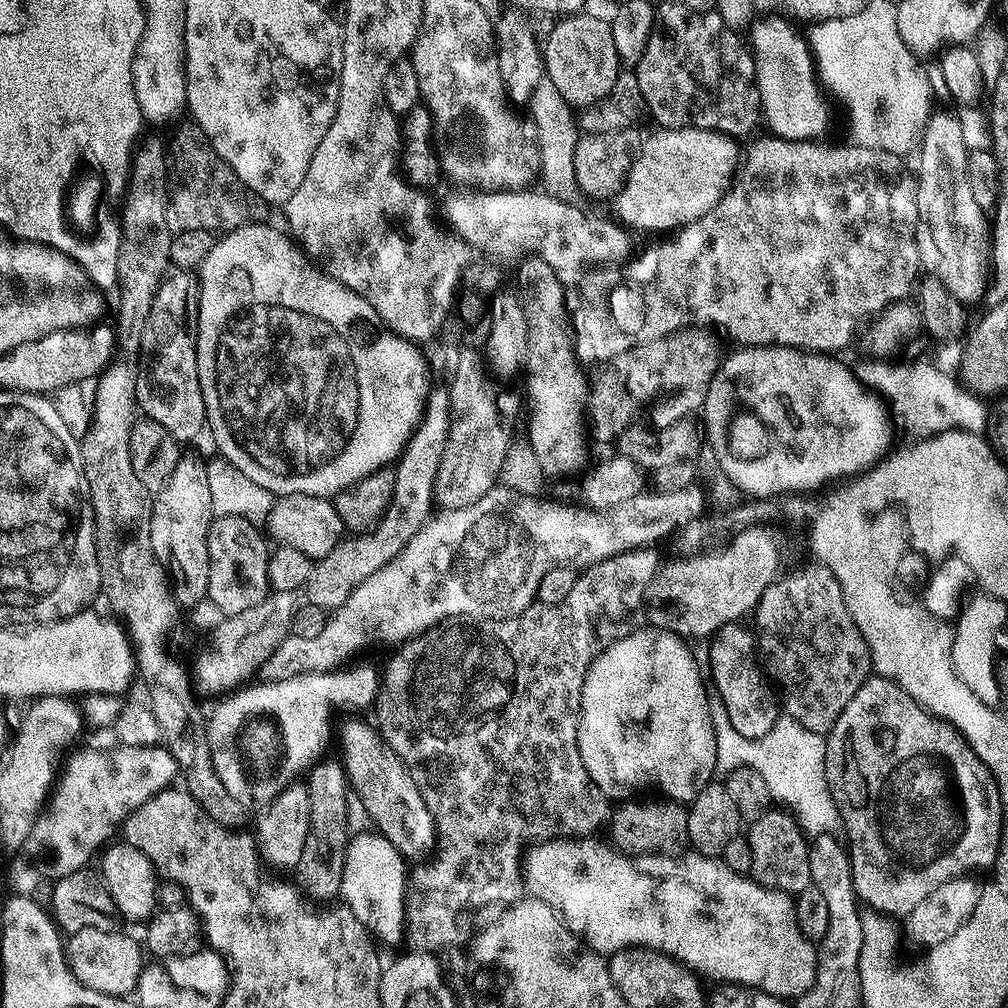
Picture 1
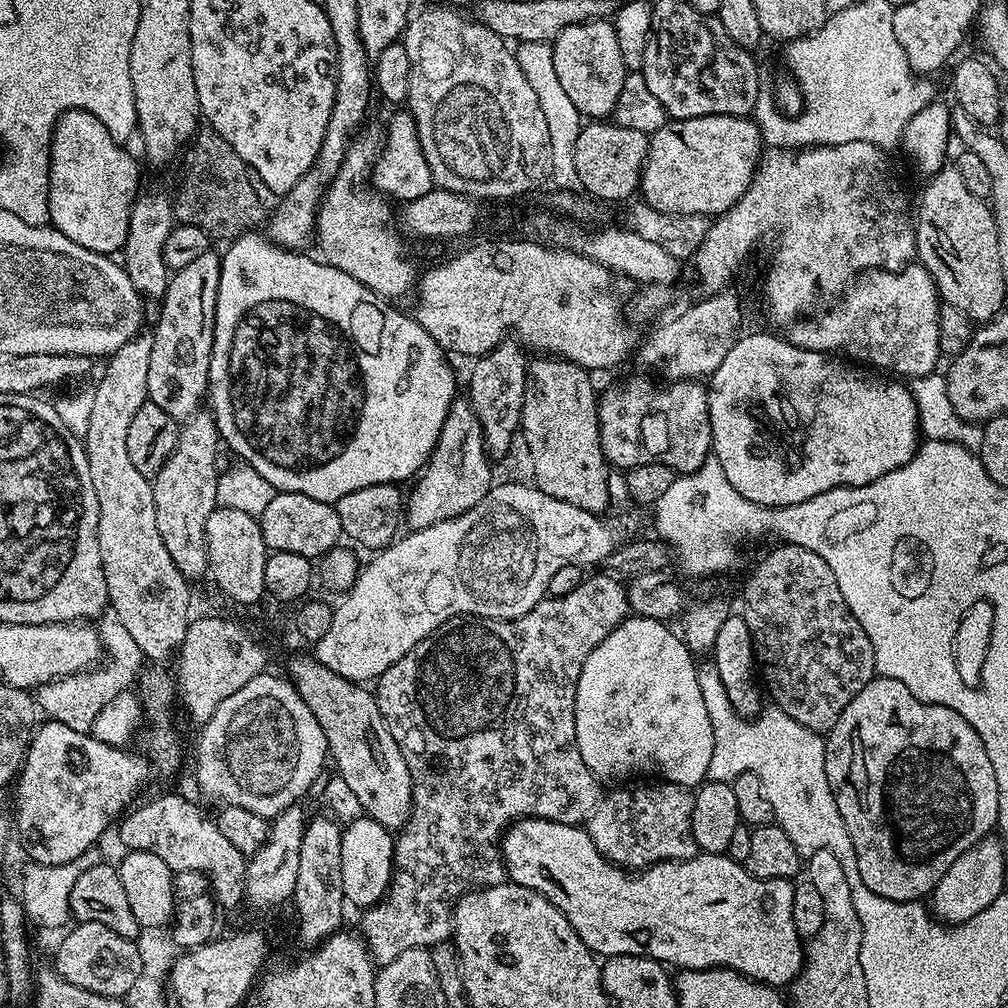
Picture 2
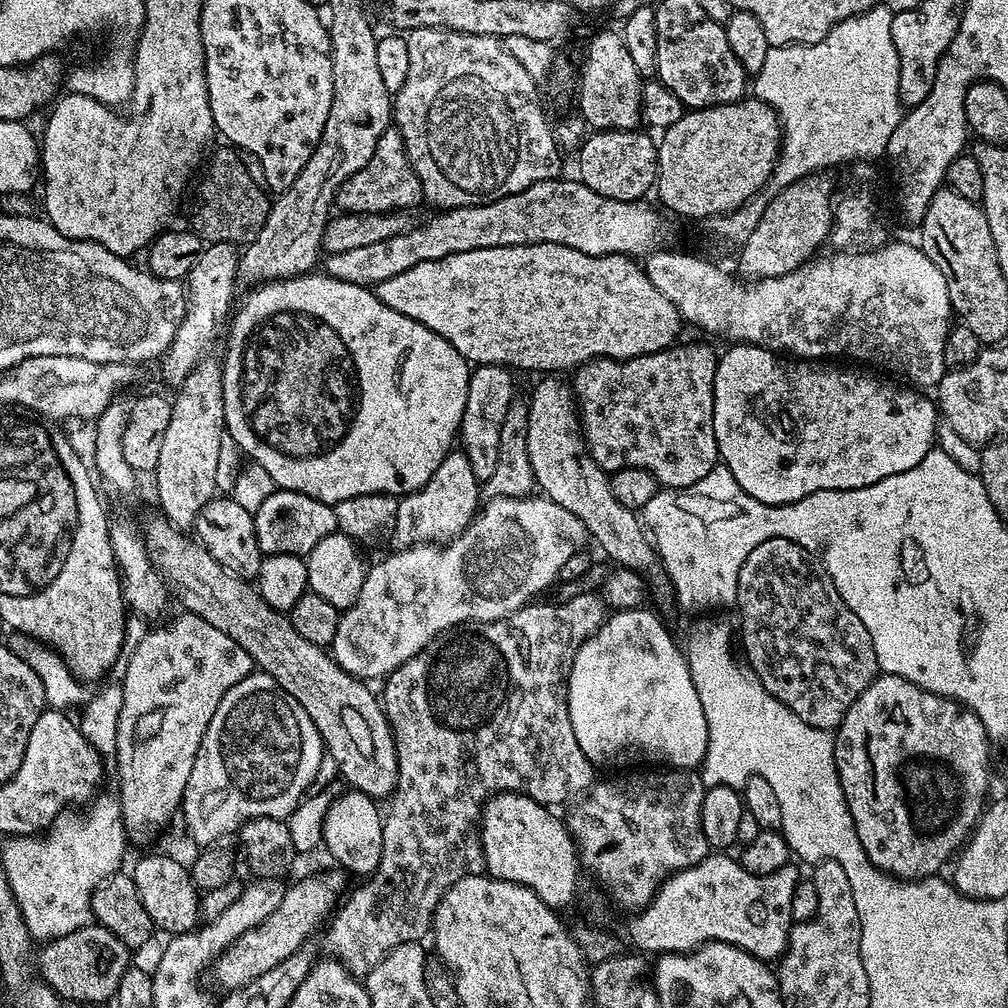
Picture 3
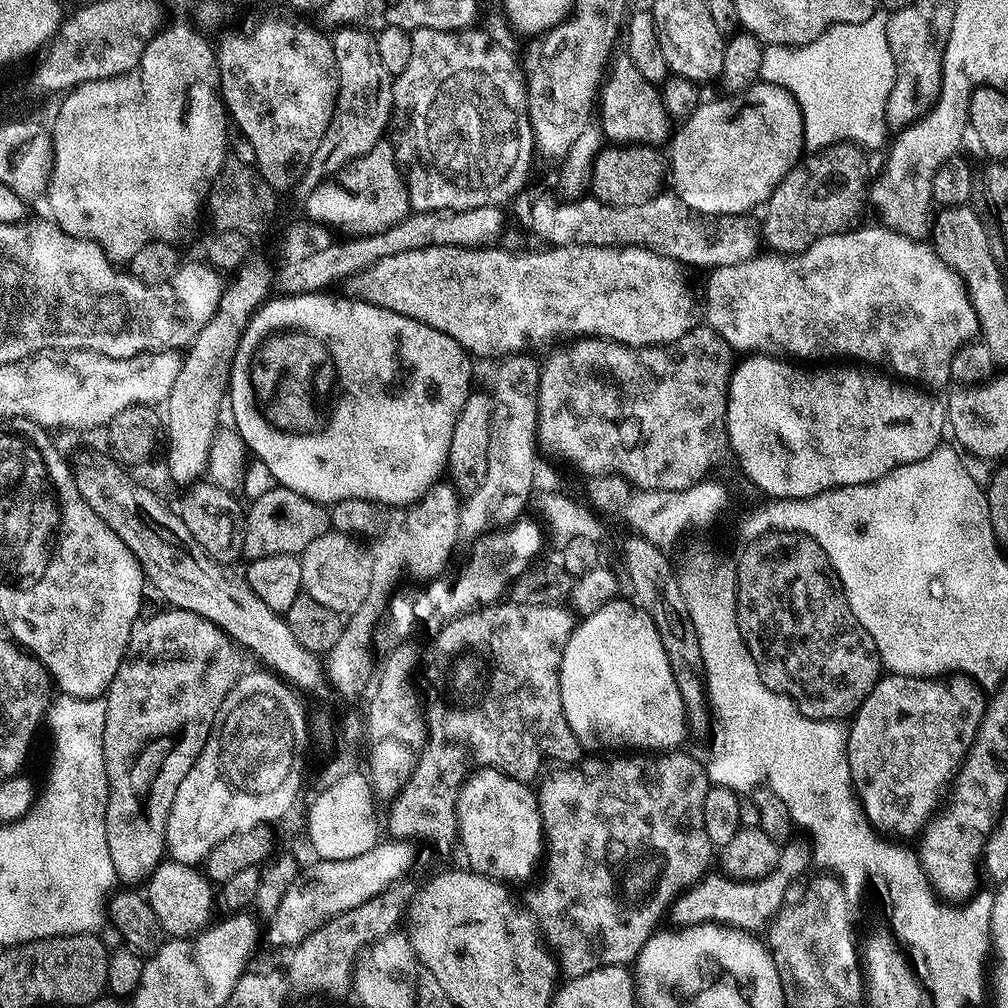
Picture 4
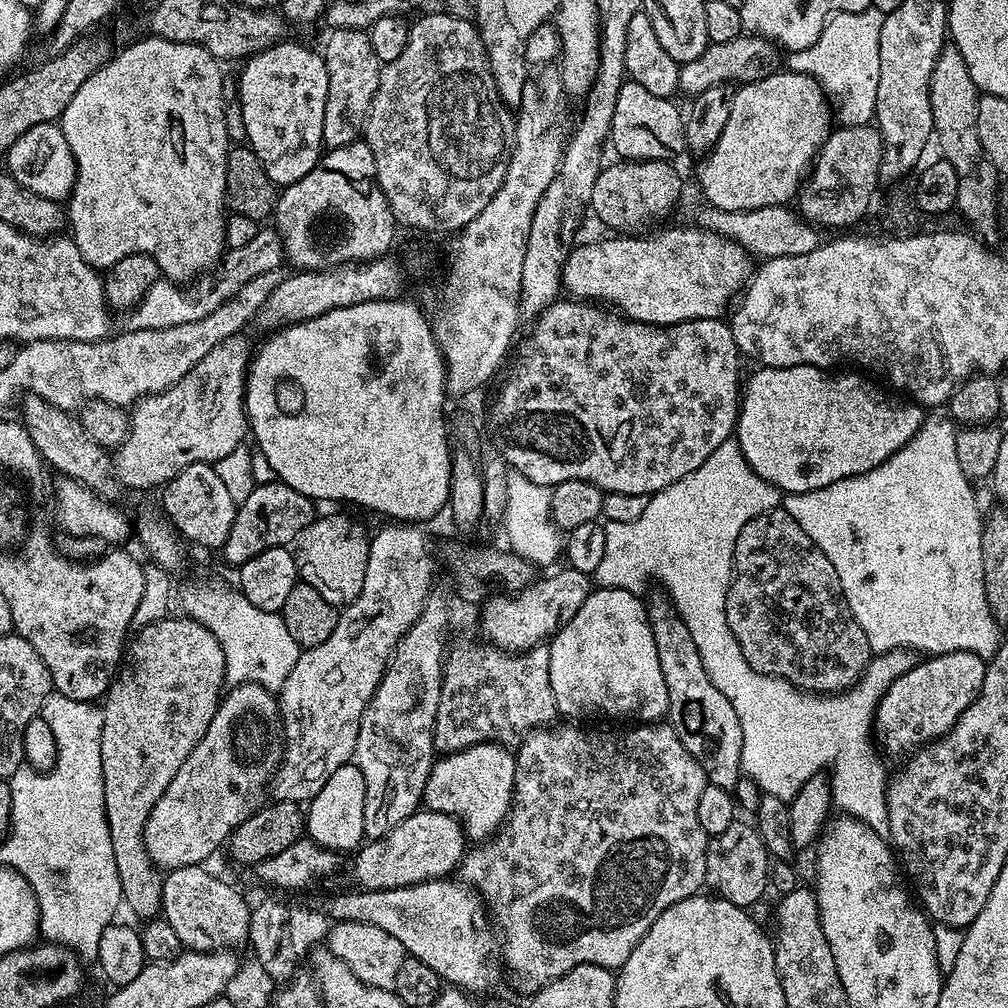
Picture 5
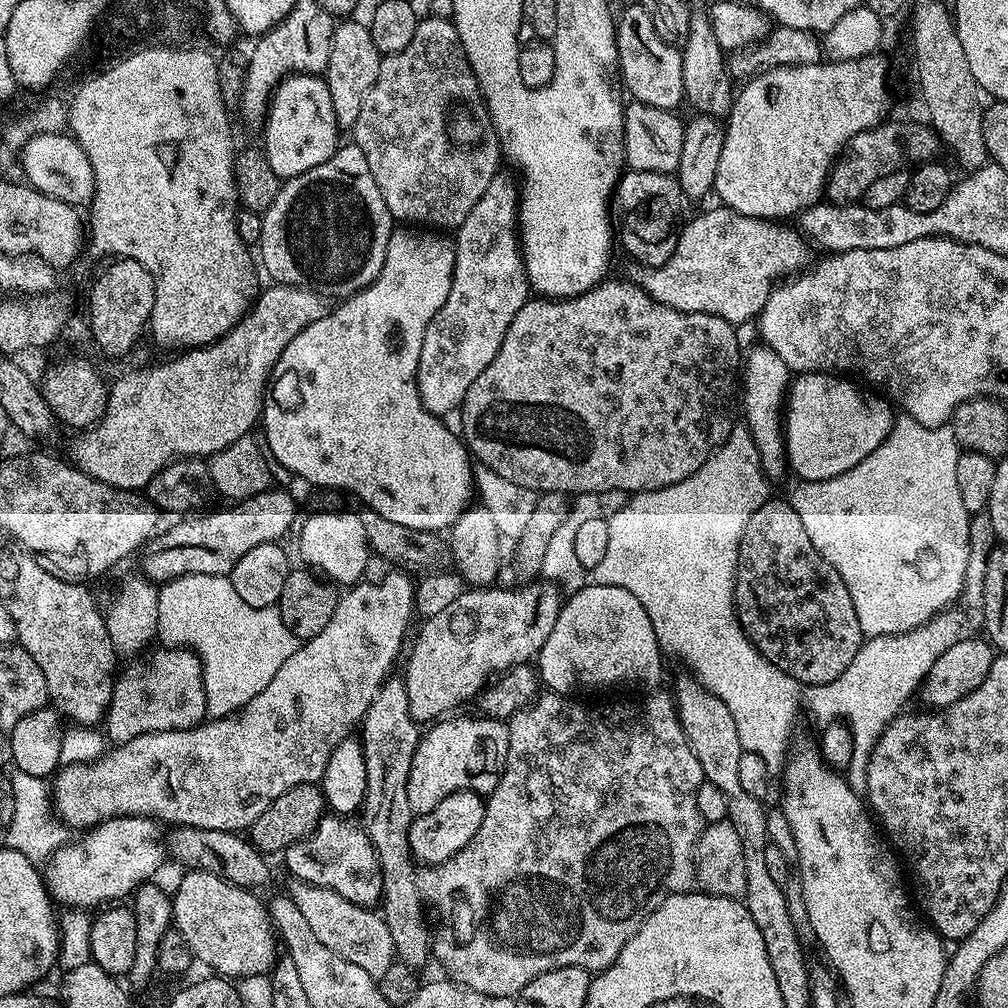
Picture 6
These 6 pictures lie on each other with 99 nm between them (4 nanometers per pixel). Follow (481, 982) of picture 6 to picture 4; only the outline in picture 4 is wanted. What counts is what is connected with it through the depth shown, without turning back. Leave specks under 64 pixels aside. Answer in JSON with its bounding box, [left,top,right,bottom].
[523,750,714,978]

